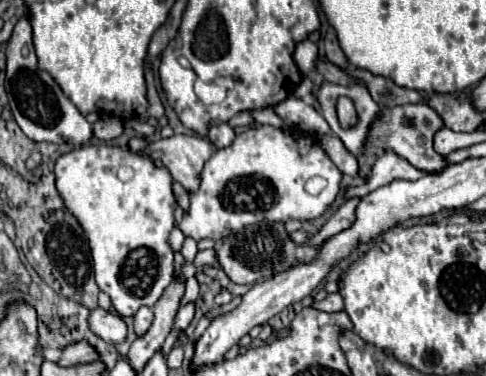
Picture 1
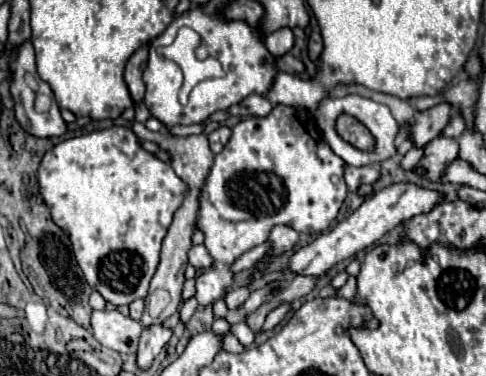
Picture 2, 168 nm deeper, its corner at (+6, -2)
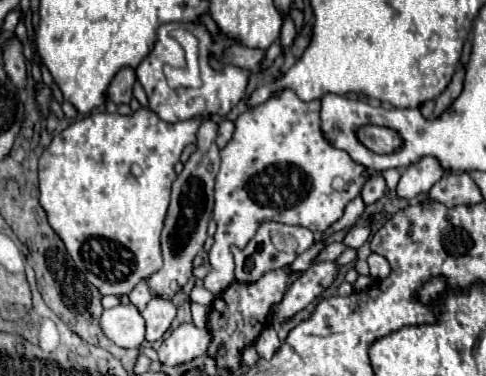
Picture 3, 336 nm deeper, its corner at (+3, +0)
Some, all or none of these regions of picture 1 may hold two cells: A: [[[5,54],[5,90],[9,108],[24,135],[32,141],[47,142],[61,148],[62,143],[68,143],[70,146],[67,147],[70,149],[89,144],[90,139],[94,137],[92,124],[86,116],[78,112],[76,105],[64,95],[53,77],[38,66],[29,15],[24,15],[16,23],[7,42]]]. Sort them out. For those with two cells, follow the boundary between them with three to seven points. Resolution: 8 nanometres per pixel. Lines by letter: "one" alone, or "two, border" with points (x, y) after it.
A: one

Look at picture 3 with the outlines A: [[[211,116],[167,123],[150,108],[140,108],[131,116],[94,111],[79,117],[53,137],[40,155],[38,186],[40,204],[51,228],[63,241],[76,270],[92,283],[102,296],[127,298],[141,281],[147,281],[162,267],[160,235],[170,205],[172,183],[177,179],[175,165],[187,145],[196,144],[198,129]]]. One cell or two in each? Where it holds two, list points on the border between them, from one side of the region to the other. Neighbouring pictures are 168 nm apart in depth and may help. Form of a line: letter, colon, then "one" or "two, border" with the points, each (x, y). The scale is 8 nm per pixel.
A: one

